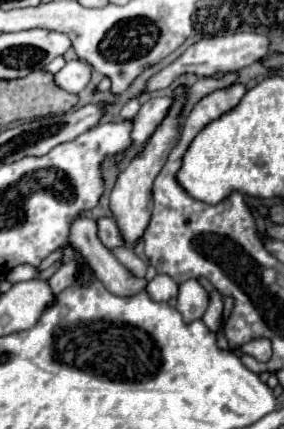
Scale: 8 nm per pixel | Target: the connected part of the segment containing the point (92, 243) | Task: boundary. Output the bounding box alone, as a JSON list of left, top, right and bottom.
[71,217,147,295]

